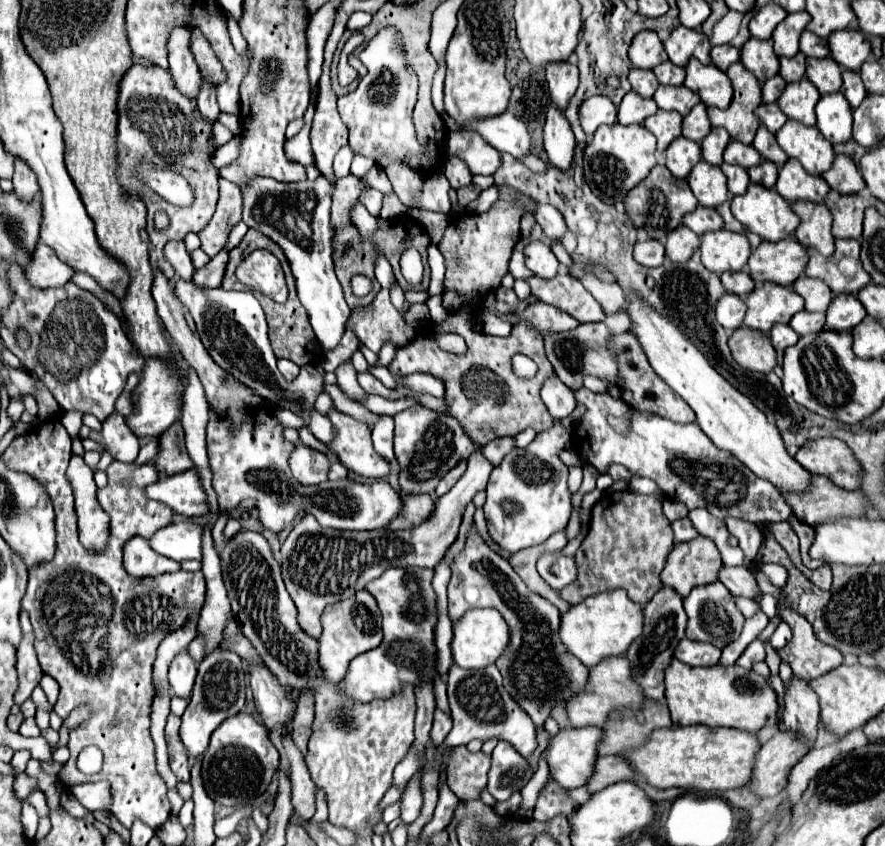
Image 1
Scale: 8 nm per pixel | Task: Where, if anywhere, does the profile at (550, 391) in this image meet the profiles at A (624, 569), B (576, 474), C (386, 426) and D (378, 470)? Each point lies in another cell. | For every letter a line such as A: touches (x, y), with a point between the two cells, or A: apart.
A: apart
B: apart
C: apart
D: apart

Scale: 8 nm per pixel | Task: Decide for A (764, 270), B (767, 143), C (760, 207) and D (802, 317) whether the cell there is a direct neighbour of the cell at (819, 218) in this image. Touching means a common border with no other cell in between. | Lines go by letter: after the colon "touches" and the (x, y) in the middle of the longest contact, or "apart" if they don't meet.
A: touches (798, 242)
B: apart
C: touches (797, 216)
D: apart

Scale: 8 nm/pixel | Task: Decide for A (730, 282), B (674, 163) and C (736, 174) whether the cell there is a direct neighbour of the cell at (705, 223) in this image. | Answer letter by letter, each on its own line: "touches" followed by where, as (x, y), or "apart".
A: apart
B: apart
C: apart

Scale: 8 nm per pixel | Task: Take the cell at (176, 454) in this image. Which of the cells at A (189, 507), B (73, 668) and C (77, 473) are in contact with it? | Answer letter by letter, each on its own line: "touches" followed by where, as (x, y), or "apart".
A: touches (178, 472)
B: touches (157, 468)
C: apart

